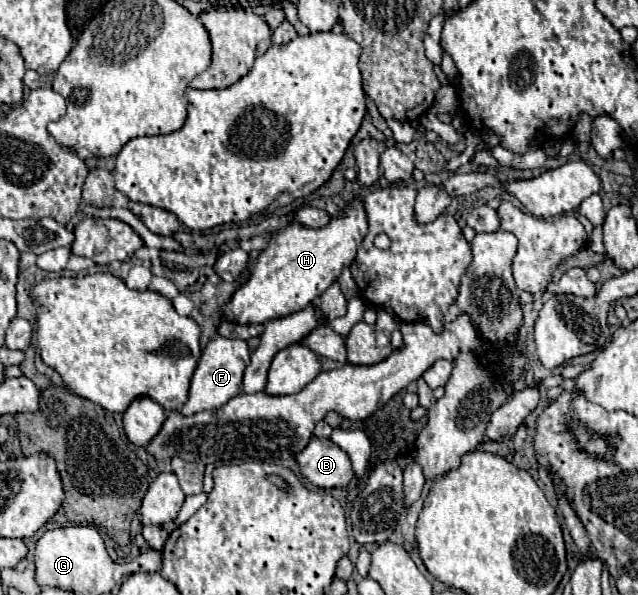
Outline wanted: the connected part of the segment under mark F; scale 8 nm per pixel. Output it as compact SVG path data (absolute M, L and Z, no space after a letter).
M220 335L216 339L210 339L202 351L202 357L200 357L198 367L192 377L188 401L180 409L180 413L184 417L190 417L190 415L196 415L202 411L214 411L214 409L226 405L230 399L238 397L242 393L242 377L244 377L244 369L246 369L248 361L250 361L248 341L244 341L240 337L228 339L228 337L220 337Z

